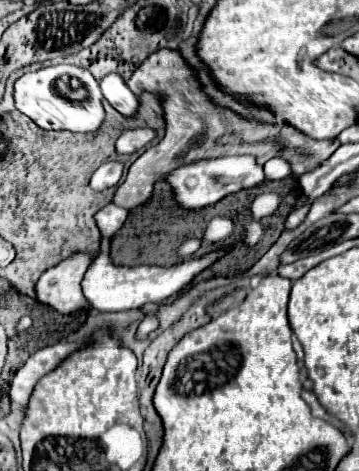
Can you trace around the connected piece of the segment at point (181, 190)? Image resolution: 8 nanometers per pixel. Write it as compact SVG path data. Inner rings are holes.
M226 156L226 158L212 158L212 160L194 162L190 166L182 166L174 170L174 174L168 174L166 180L170 182L174 190L176 202L188 210L194 210L194 208L214 204L222 200L224 196L234 194L242 188L260 186L266 180L266 174L264 174L264 168L258 166L256 160L250 156Z

